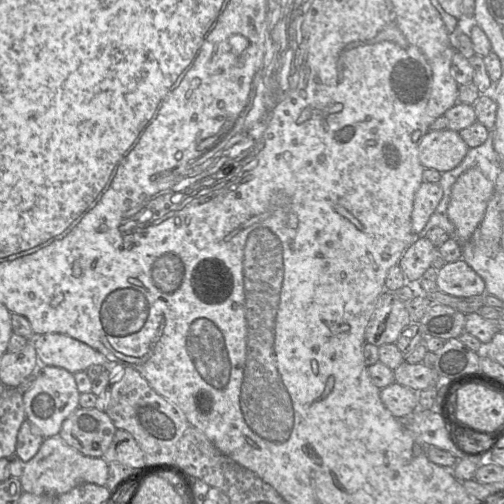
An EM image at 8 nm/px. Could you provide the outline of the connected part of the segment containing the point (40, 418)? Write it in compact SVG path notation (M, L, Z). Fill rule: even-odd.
M39 365L36 378L23 394L26 419L29 420L44 438L59 435L63 421L79 408L80 392L74 374L64 368Z

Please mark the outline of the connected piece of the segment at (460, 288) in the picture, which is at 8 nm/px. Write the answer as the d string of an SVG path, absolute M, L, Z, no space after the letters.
M464 259L446 263L437 276L438 291L456 297L486 294L485 281Z

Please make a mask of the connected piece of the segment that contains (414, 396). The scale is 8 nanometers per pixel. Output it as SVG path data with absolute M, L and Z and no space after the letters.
M394 382L380 390L380 398L394 417L406 420L419 408L419 392Z

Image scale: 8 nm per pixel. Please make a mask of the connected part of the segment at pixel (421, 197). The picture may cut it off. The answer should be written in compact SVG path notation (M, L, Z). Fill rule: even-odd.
M423 182L414 196L411 213L412 232L418 235L431 215L434 213L443 197L443 190L440 183Z

